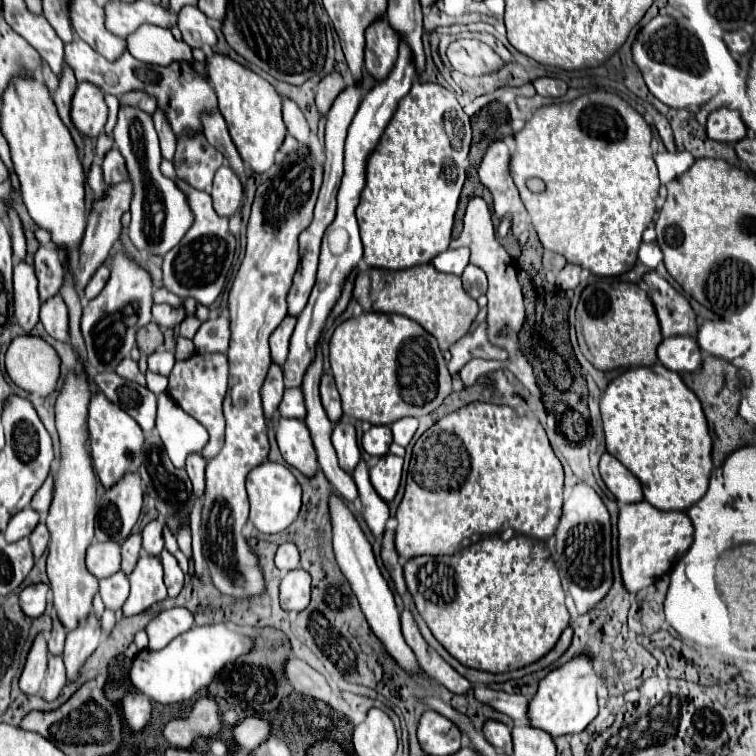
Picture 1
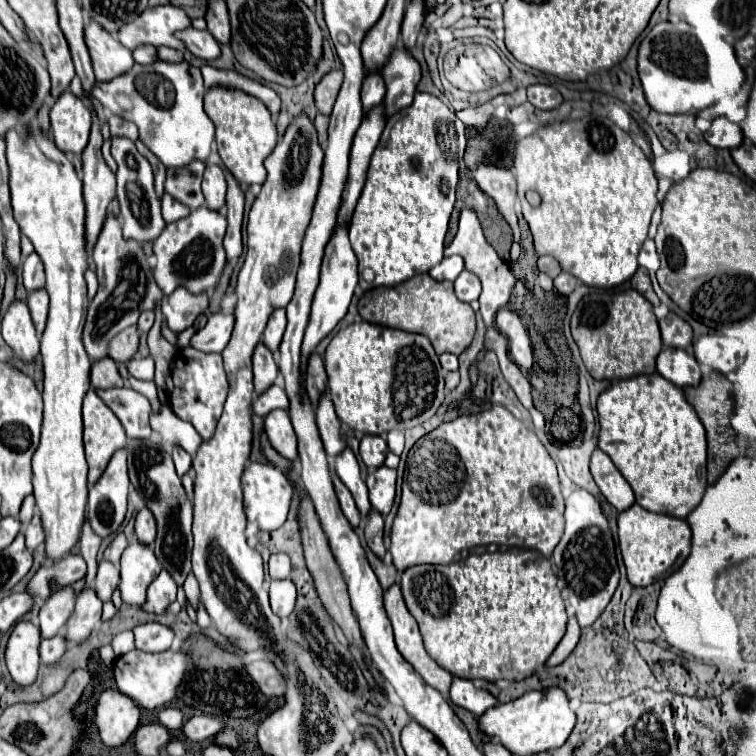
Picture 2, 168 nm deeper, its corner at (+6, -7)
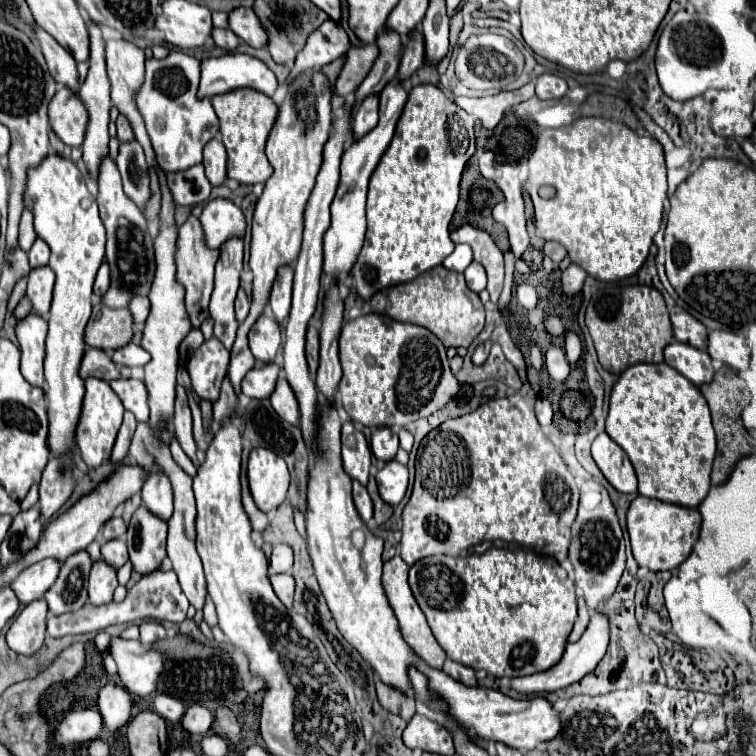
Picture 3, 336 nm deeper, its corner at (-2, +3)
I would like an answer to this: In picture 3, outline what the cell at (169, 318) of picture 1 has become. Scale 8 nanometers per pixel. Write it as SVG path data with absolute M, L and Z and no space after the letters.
M135 296L135 300L131 300L131 314L135 320L135 338L133 338L135 344L139 344L139 340L141 340L141 338L137 338L137 332L145 326L149 312L151 312L151 302L145 296Z

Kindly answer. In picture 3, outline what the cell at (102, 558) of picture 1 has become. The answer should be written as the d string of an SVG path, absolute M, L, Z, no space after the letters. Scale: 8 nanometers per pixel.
M45 558L37 564L25 568L17 576L17 580L11 582L11 588L15 590L19 602L25 606L33 600L41 600L45 596L45 592L51 588L51 584L55 584L61 566L63 566L63 560Z

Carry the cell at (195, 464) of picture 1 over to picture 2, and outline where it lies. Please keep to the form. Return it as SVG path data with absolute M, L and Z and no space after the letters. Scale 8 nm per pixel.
M179 446L173 448L173 462L179 476L183 476L191 468L191 456L185 450L179 450Z

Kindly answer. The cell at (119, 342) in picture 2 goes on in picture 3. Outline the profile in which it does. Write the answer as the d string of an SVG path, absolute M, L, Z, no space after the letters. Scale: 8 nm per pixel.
M95 304L93 316L85 332L85 340L89 346L113 352L127 346L131 338L133 338L133 316L129 310L107 310L101 304Z

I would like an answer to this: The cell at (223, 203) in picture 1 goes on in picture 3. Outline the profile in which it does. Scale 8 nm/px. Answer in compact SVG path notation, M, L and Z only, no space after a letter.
M211 140L203 150L203 166L211 186L221 186L227 180L227 154L219 140Z

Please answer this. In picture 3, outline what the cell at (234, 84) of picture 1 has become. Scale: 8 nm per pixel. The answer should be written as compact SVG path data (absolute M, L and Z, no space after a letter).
M237 88L227 94L217 94L211 98L211 102L221 120L221 140L229 156L227 176L241 184L265 182L273 174L273 168L265 156L265 144L271 134L271 128L275 126L279 106L269 96L253 88Z

